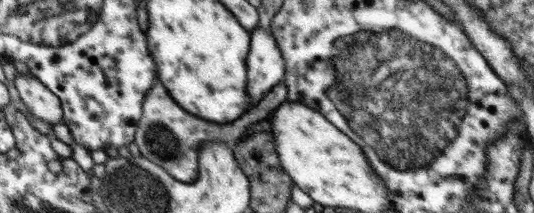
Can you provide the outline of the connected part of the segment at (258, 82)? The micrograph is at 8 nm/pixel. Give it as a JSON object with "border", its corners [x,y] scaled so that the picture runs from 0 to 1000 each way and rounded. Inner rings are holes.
{"border":[[[481,131],[472,150],[470,183],[461,427],[468,493],[483,493],[517,390],[532,376],[534,286],[506,150]]]}

